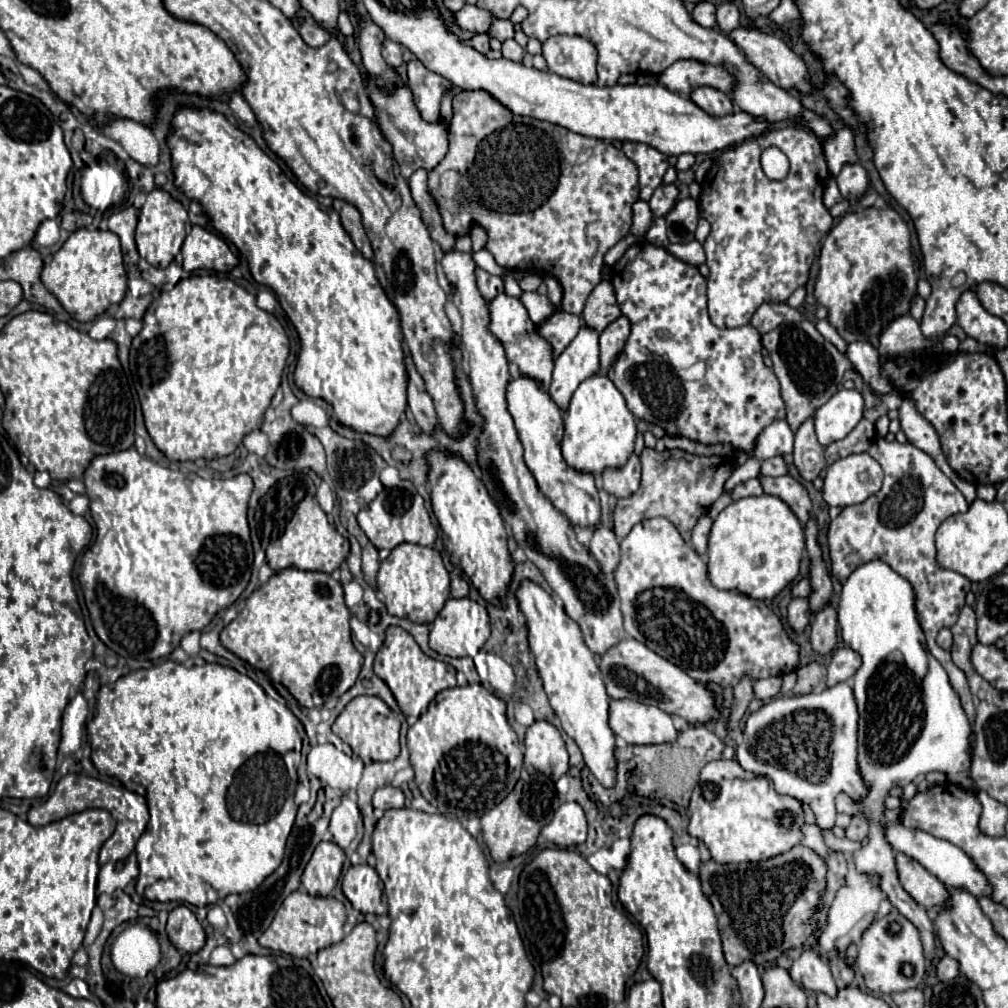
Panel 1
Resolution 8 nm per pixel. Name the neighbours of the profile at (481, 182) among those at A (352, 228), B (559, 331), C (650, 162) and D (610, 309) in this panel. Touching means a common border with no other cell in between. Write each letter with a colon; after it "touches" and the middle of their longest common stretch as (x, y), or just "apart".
A: apart
B: touches (569, 312)
C: touches (635, 166)
D: touches (589, 295)

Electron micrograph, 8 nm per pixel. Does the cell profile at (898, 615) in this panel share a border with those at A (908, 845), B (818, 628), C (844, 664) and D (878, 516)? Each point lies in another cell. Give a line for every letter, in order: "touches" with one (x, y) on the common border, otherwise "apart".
A: touches (887, 839)
B: touches (837, 618)
C: touches (860, 657)
D: touches (906, 581)

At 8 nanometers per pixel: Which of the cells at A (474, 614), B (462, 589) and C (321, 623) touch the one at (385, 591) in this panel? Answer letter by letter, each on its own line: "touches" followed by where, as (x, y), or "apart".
A: touches (440, 610)
B: touches (449, 585)
C: apart

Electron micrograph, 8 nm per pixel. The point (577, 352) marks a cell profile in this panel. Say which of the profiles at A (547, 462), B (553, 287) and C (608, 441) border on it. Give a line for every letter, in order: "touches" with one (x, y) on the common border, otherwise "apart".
A: touches (554, 402)
B: apart
C: touches (576, 388)

